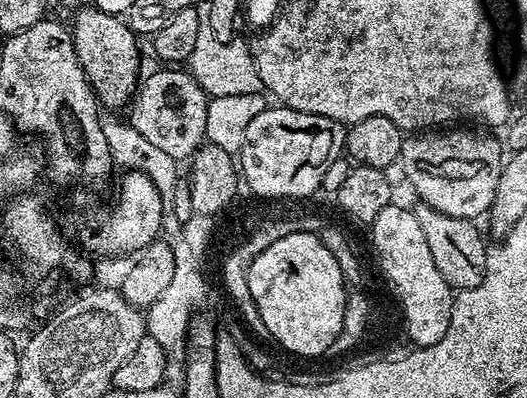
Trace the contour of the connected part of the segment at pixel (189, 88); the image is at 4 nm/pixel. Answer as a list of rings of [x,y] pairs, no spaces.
[[[166,66],[163,72],[154,72],[139,83],[132,101],[134,113],[128,117],[135,130],[148,138],[157,149],[164,150],[177,162],[193,157],[206,140],[205,122],[208,119],[208,95],[189,71],[177,72],[177,67]]]

